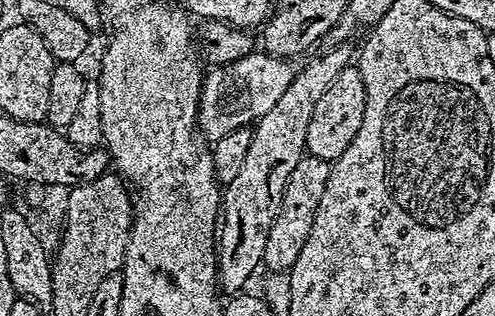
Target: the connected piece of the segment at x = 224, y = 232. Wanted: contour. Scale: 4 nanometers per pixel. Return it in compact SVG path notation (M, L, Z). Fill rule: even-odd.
M349 46L331 47L323 50L307 67L298 67L298 75L284 89L280 101L264 113L257 123L253 124L252 145L248 145L248 154L236 177L225 184L220 212L220 222L216 232L218 249L218 281L221 290L226 293L238 293L254 275L257 267L263 266L264 245L268 245L268 233L272 229L272 221L284 197L284 189L288 185L288 177L292 177L292 169L296 169L296 161L307 154L306 138L308 137L308 121L312 121L312 109L316 109L316 101L328 93L328 85L340 77L342 70L352 63L352 51Z

